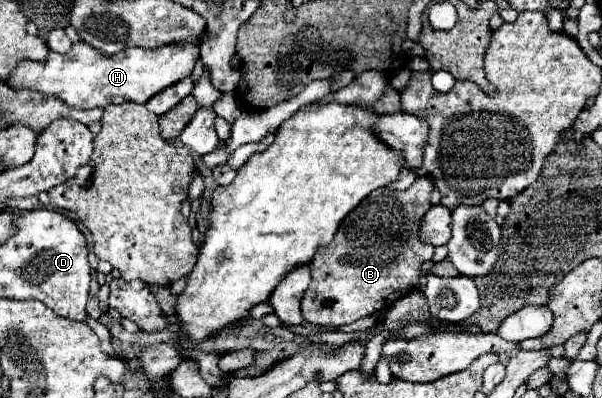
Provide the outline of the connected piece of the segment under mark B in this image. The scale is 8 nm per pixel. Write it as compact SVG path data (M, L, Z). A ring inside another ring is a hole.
M419 175L413 187L391 191L387 187L369 193L339 225L333 241L319 247L311 261L311 285L301 299L303 319L313 325L347 325L365 315L373 315L391 307L403 295L421 287L421 265L433 257L433 247L419 237L419 223L431 207L433 183L427 175Z

